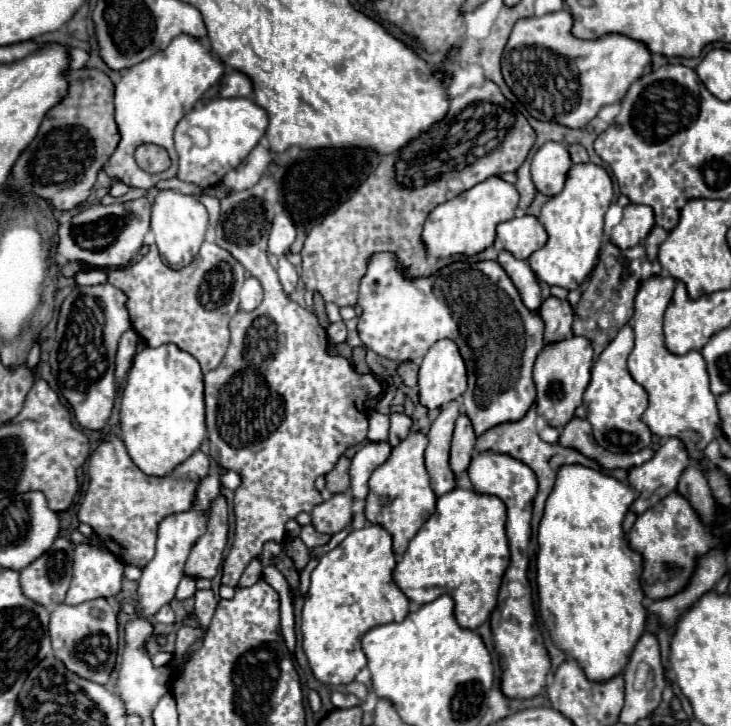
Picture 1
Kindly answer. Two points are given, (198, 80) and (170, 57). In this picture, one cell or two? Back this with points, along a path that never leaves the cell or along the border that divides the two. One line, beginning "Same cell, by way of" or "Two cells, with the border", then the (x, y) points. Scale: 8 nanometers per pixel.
Same cell, by way of (195, 80)

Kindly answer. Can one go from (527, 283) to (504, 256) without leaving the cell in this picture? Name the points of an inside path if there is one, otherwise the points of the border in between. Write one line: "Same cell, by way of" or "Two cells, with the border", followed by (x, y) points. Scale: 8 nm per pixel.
Same cell, by way of (524, 278)

